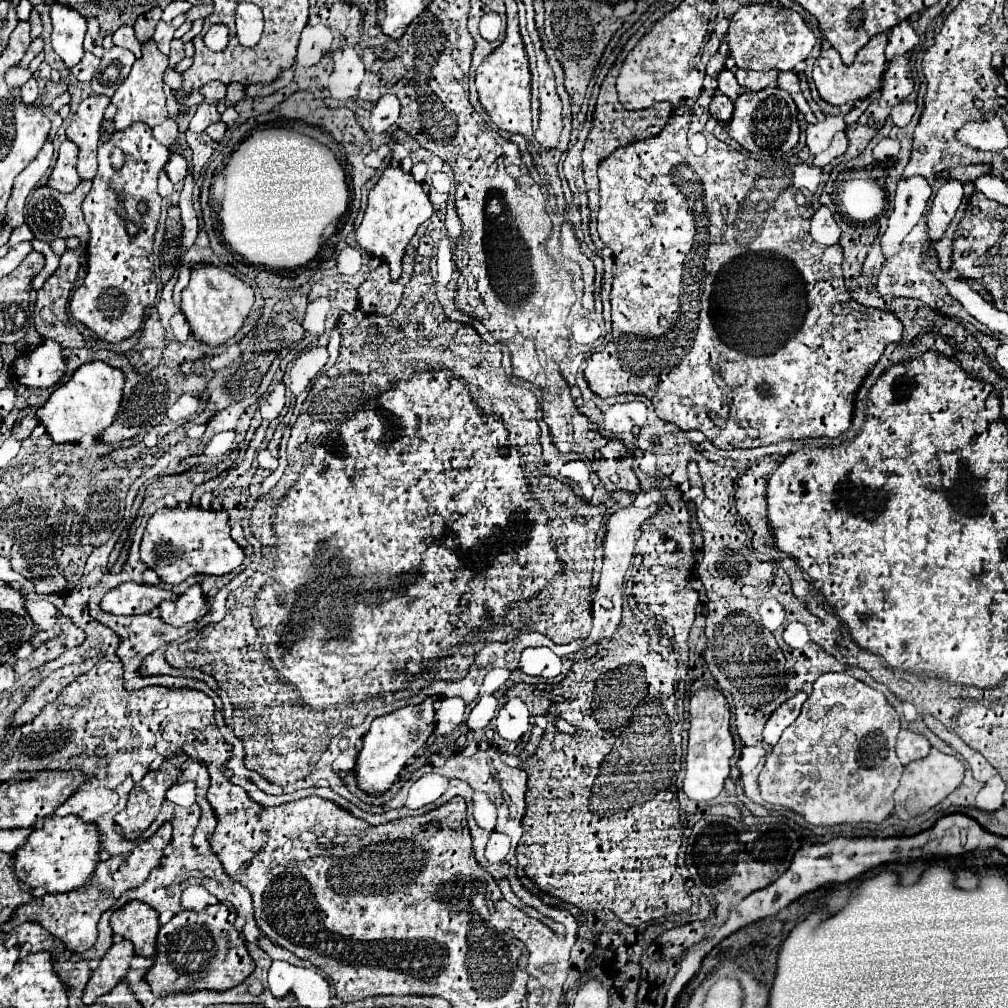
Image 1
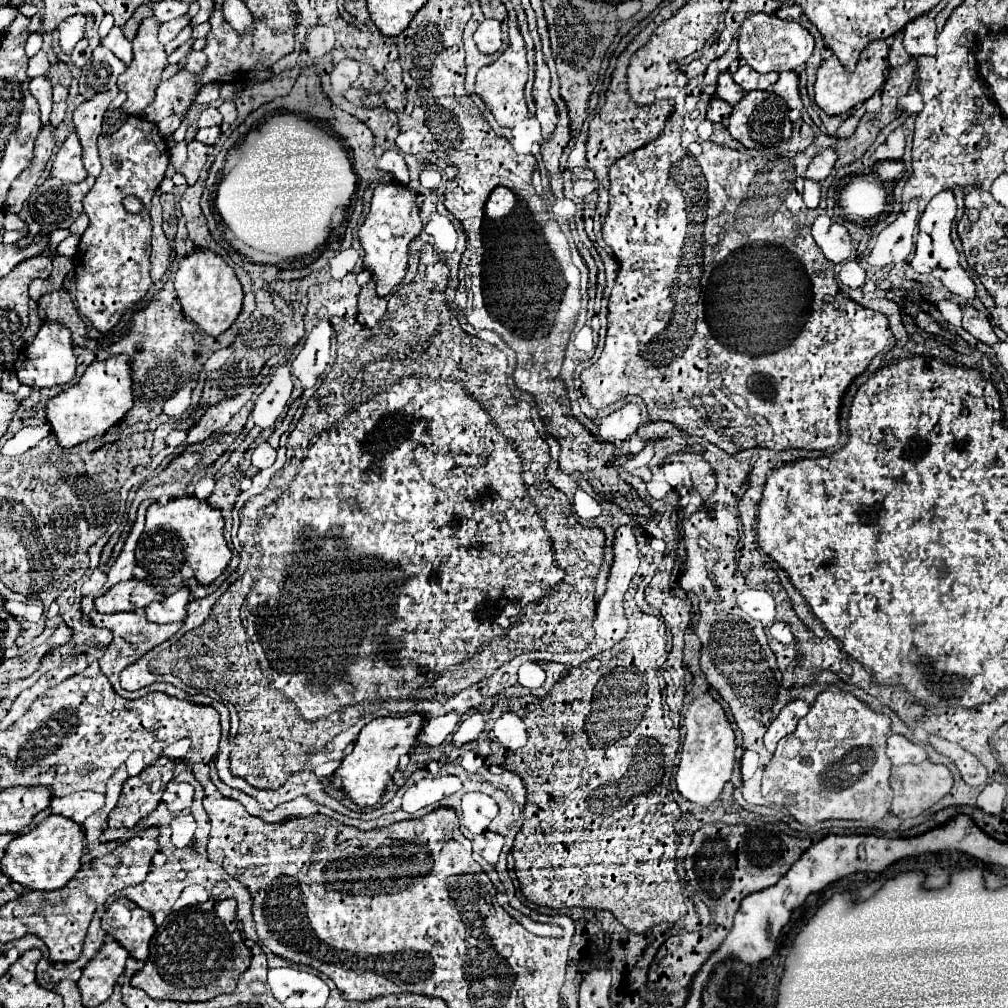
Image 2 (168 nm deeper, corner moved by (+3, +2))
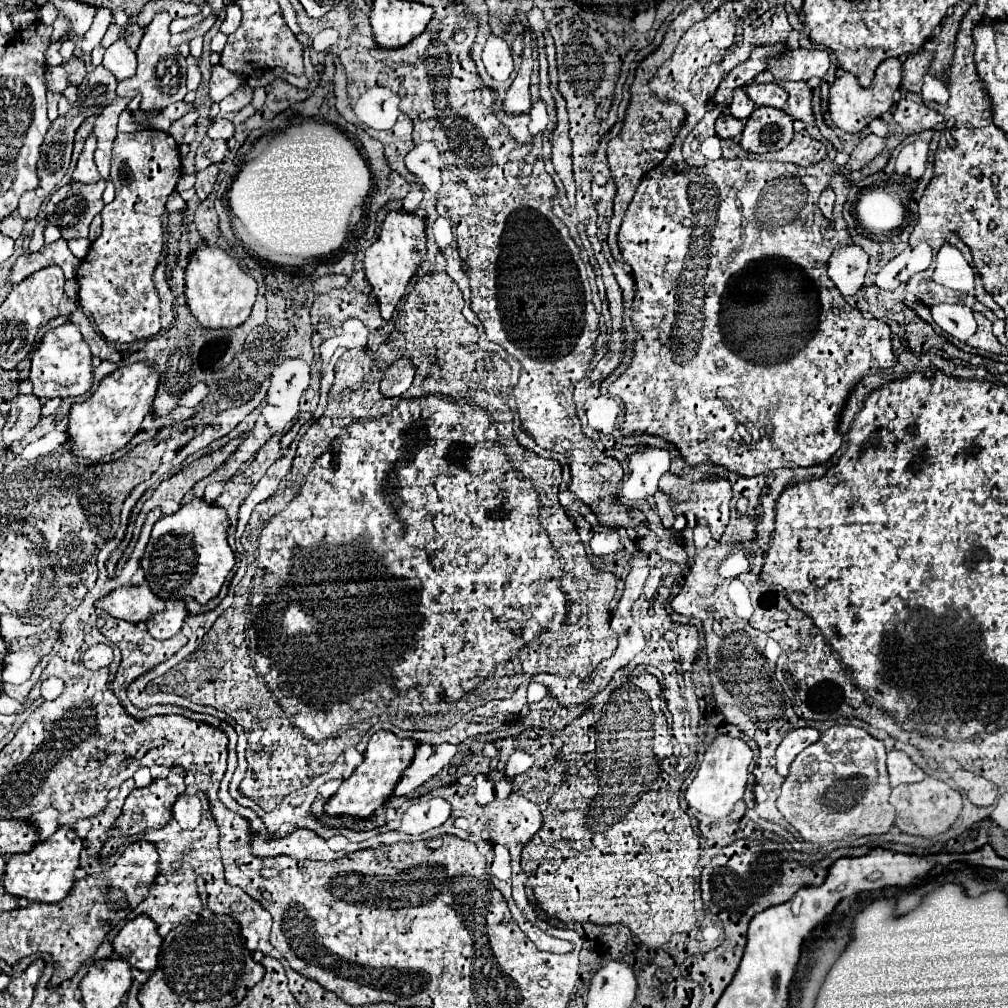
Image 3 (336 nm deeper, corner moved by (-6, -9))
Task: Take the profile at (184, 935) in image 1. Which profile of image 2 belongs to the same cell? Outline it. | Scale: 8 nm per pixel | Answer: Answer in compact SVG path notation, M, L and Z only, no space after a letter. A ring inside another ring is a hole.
M207 900L205 904L167 914L151 938L151 954L145 966L131 978L131 986L145 990L157 1000L205 1002L219 994L233 992L237 978L251 964L251 950L243 944L235 918L237 902Z

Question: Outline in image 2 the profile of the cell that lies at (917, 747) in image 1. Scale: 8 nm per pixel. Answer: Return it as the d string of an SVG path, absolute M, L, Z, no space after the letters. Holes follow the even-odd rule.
M891 734L887 738L887 756L891 758L891 764L893 766L901 766L901 764L921 764L927 758L923 746L909 742L901 734Z

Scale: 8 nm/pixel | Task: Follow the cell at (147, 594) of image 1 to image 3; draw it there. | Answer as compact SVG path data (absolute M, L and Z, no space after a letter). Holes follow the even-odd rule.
M144 583L138 587L116 589L110 595L96 601L96 607L116 619L140 623L140 621L148 621L150 615L164 611L166 603L150 591L148 583Z

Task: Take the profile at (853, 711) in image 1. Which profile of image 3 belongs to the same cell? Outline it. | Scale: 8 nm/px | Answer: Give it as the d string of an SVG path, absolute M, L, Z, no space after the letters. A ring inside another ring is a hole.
M832 725L822 737L806 747L790 765L790 773L782 783L776 805L784 819L802 835L802 839L814 845L826 845L836 839L856 839L862 835L882 835L894 825L894 807L888 803L890 777L886 771L886 747L884 741L874 739L868 731L854 725Z

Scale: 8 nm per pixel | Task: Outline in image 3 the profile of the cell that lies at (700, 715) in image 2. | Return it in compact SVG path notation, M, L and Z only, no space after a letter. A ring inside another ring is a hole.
M718 735L706 747L698 773L696 773L694 781L690 783L690 787L686 789L684 797L686 797L688 805L708 817L716 817L716 819L726 817L732 811L734 803L740 801L744 795L750 761L752 761L752 749L742 739L736 739L730 735Z

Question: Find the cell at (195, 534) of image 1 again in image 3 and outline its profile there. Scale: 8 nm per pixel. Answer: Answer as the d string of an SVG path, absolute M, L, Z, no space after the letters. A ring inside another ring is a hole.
M192 499L176 513L156 521L150 543L142 557L142 569L150 589L164 601L194 597L198 603L214 599L236 559L226 541L230 521L226 511L216 505L208 505L202 499Z

